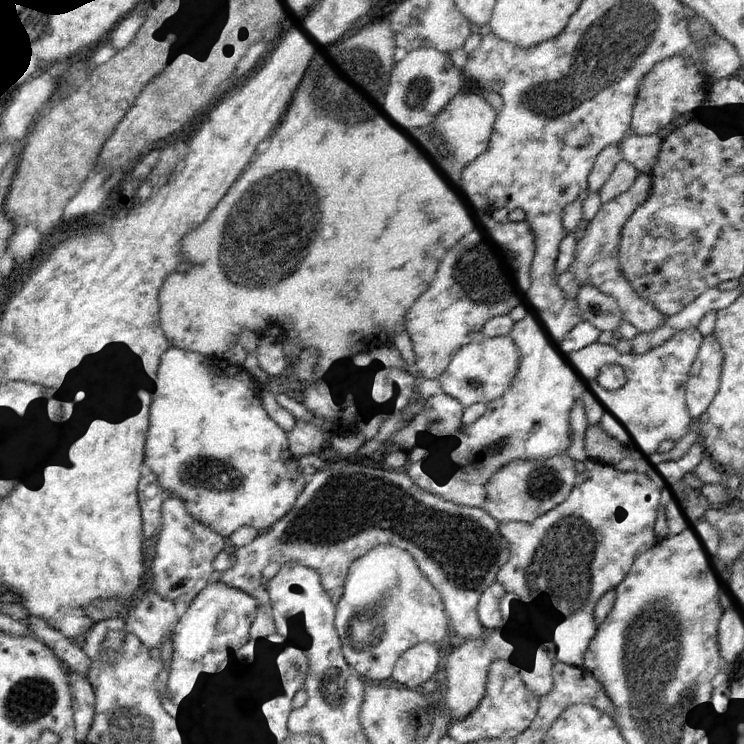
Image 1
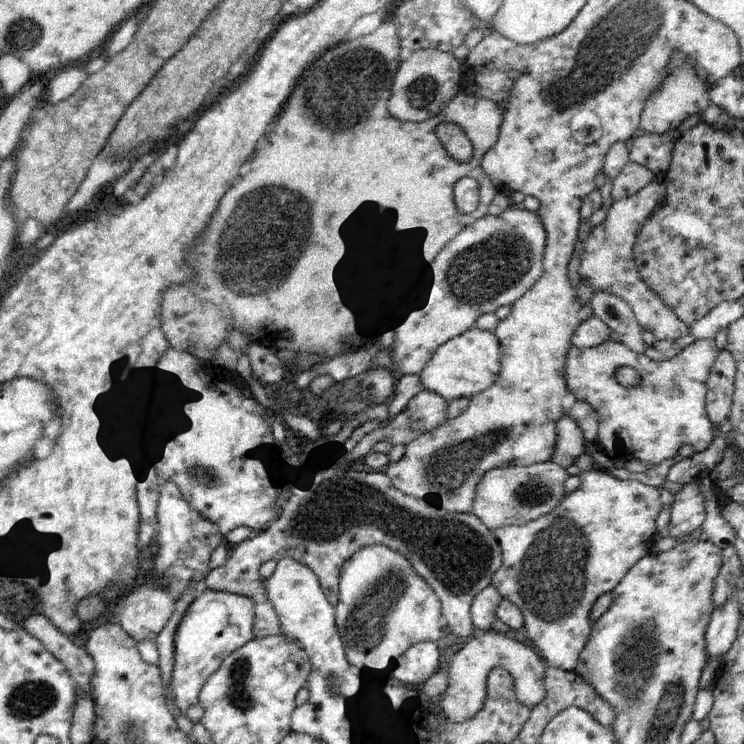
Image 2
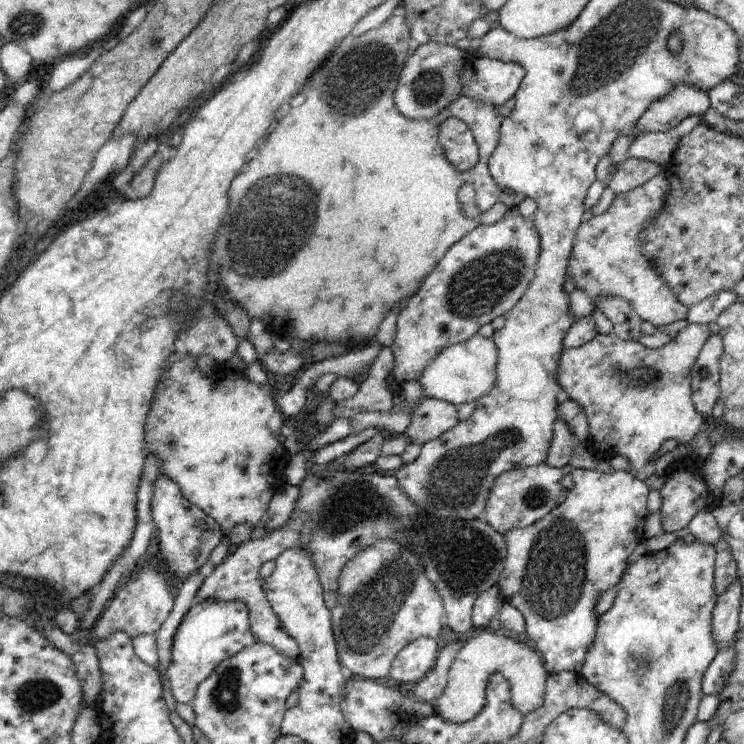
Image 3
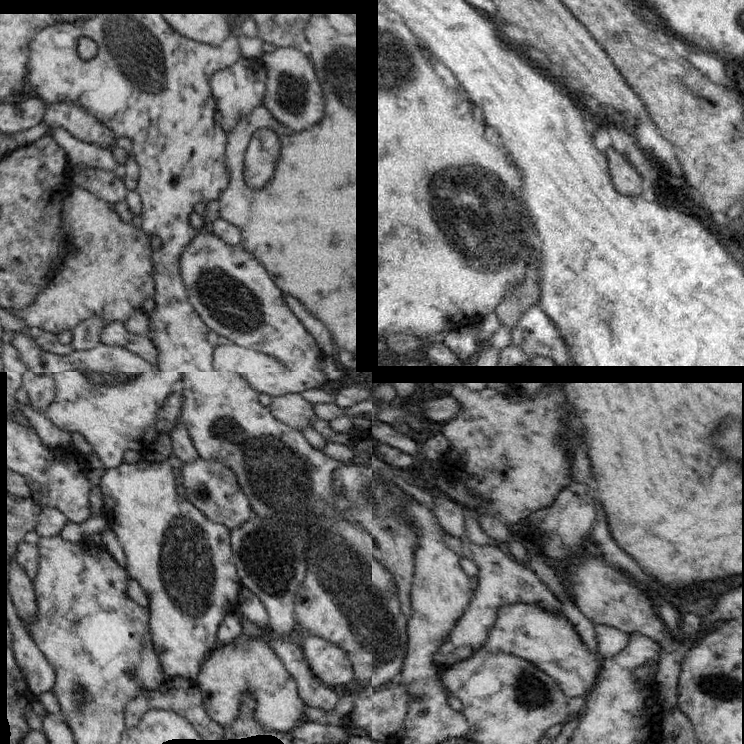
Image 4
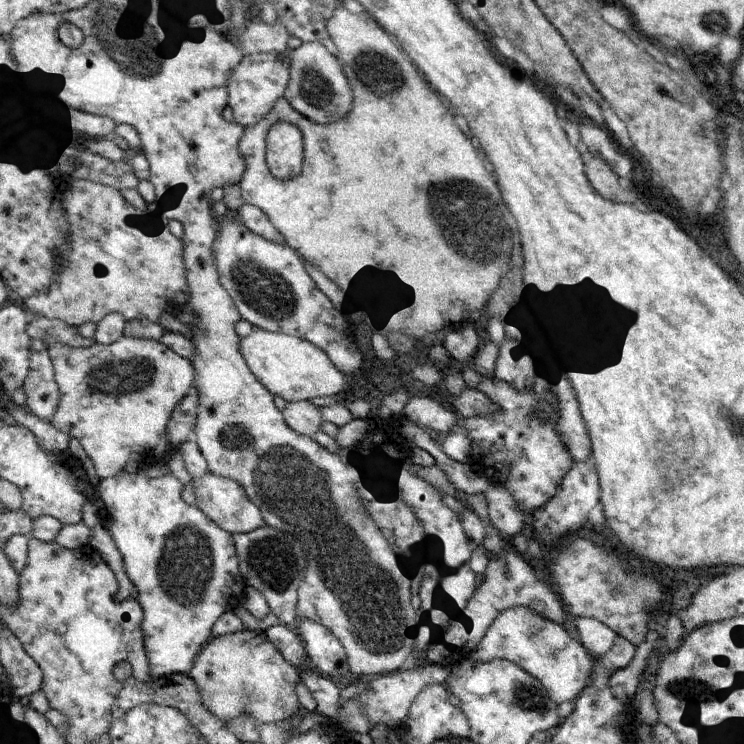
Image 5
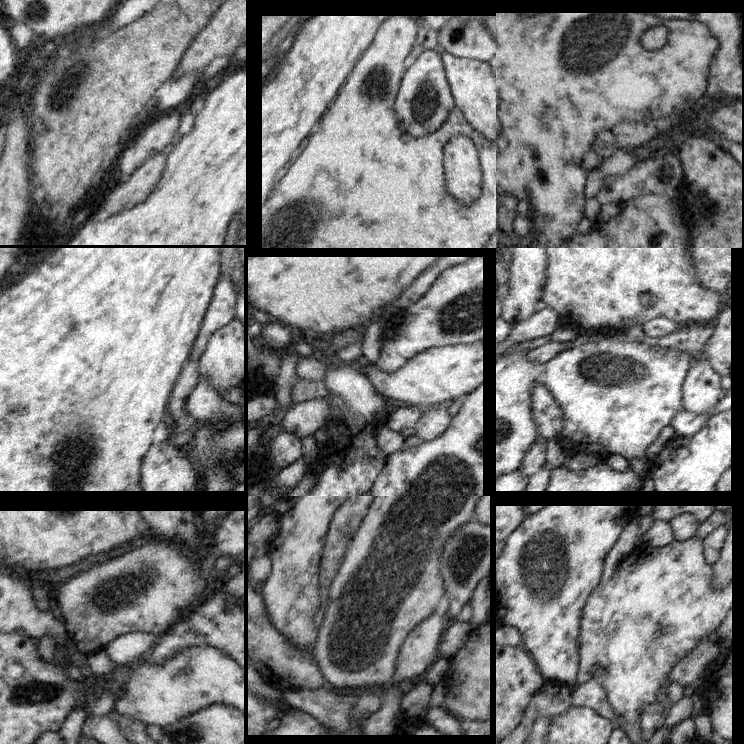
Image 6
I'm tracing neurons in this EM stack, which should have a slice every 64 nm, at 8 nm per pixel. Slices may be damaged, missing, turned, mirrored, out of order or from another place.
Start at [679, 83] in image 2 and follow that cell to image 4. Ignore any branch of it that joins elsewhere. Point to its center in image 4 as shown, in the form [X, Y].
[68, 116]

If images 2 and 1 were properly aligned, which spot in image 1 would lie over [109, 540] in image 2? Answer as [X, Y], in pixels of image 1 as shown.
[110, 541]

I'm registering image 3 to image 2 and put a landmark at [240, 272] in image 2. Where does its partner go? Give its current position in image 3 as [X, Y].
[243, 262]

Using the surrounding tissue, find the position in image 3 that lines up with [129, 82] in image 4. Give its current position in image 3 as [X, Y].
[621, 71]

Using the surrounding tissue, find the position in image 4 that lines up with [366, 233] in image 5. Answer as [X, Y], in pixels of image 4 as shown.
[339, 252]

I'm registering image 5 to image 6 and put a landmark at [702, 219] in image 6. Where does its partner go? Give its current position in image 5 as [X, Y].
[39, 202]

